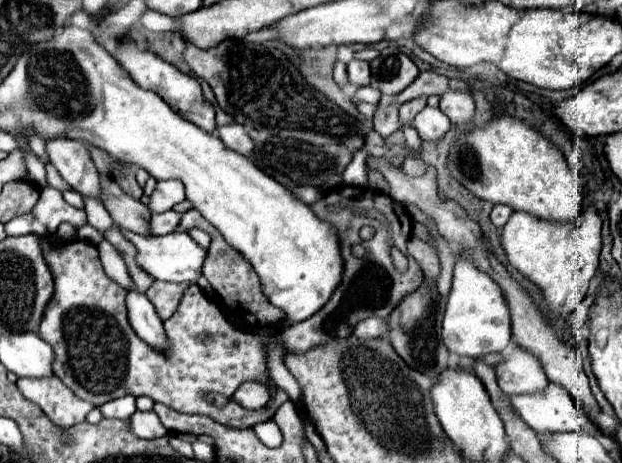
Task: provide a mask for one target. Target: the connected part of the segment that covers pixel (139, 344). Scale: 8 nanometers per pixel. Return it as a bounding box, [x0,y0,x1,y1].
[39,237,289,429]

